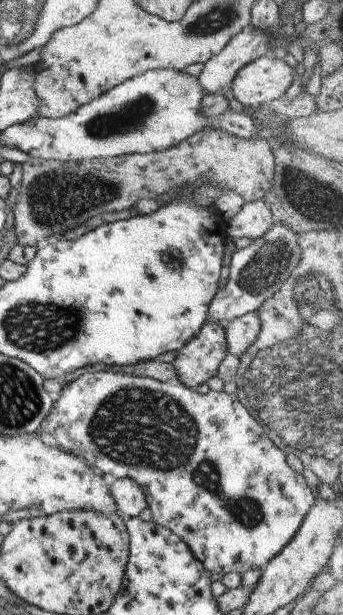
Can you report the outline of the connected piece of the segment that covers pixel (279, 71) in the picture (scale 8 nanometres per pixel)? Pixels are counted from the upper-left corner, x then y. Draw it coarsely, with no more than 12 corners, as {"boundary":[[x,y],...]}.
{"boundary":[[267,55],[233,77],[243,106],[262,107],[285,98],[293,67]]}

